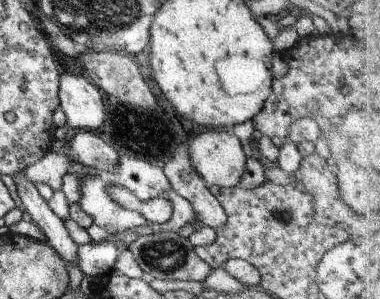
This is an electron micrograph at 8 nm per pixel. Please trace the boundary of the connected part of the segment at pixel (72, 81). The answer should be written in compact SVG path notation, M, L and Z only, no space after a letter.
M73 72L63 73L58 82L58 104L66 123L58 129L55 128L53 136L60 141L69 128L89 131L103 126L105 122L105 110L98 88L89 84L87 78L68 73Z

